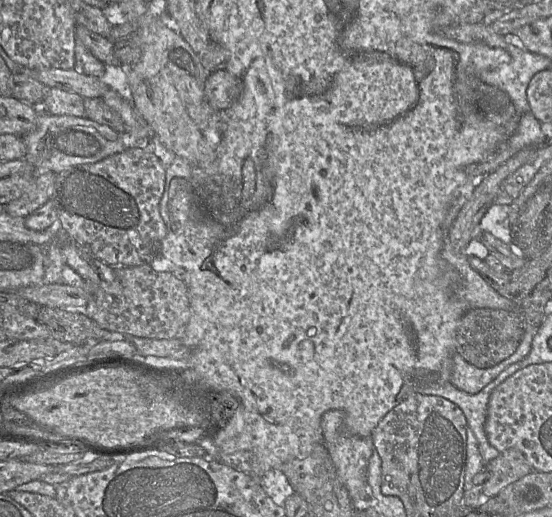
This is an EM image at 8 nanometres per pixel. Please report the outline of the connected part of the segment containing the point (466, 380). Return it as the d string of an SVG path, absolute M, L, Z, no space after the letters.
M457 352L453 355L452 361L450 381L455 387L468 394L480 392L509 365L508 357L508 359L491 368L478 368L470 364Z

